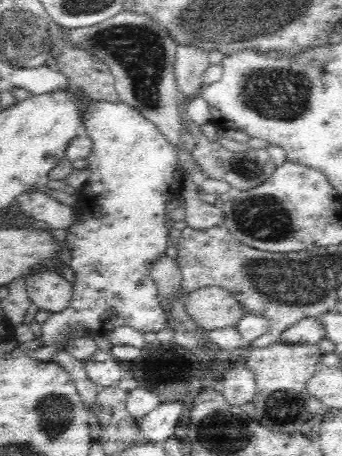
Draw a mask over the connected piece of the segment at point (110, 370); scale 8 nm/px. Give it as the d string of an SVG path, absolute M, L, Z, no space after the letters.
M96 348L94 355L86 357L84 371L88 381L92 381L101 388L112 385L118 385L126 373L122 365L111 355L110 352L104 352Z

